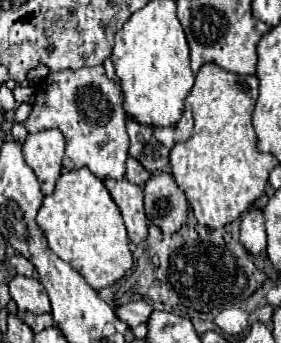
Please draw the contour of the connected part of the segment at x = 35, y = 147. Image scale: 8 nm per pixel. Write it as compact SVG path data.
M42 130L28 134L24 142L24 160L34 170L42 192L52 194L62 168L64 136L60 130Z

